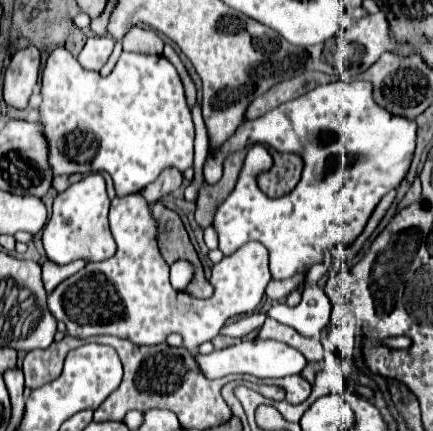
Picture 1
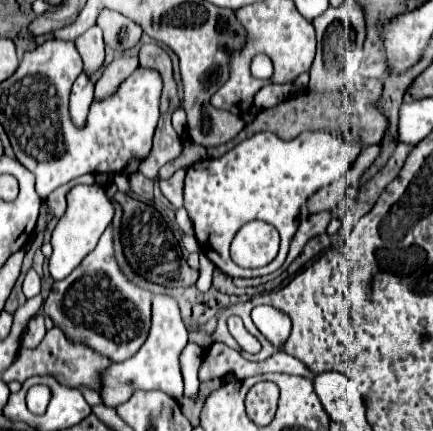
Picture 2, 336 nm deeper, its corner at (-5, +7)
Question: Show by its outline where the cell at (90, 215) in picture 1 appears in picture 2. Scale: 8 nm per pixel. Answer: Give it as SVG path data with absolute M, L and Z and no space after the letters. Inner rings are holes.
M98 183L72 187L66 195L66 201L68 201L66 213L56 223L56 227L52 231L52 239L50 239L54 253L50 257L48 269L50 269L50 275L54 281L68 277L80 265L80 261L94 249L94 245L102 237L104 229L114 219L114 201L106 195L104 187Z

